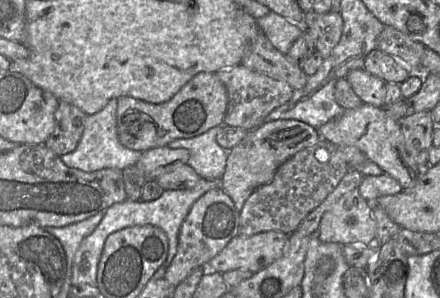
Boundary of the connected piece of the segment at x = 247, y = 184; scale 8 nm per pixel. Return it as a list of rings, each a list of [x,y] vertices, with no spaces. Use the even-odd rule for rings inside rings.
[[[294,119],[264,121],[228,151],[221,188],[232,199],[237,211],[241,211],[252,192],[270,183],[277,169],[299,151],[316,144],[321,136],[317,129]]]

